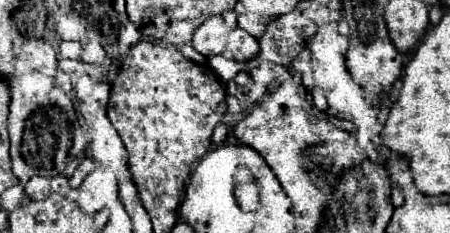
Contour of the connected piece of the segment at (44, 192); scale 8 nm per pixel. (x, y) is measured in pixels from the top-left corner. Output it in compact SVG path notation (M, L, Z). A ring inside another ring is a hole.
M34 176L34 178L30 178L28 184L24 186L24 190L26 190L26 194L28 194L30 198L34 198L34 200L44 200L44 198L48 198L48 196L52 194L50 184L48 184L48 178L44 178L44 176Z

